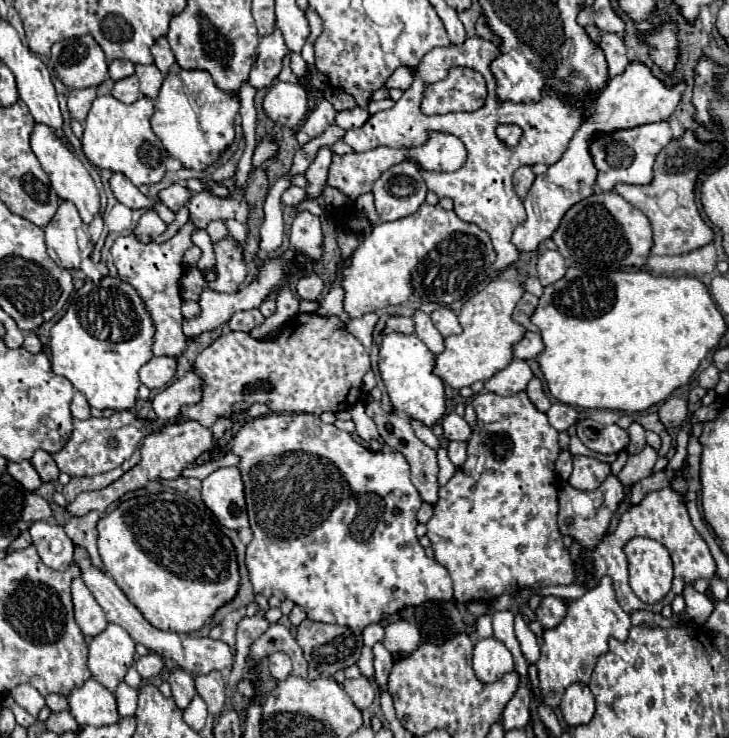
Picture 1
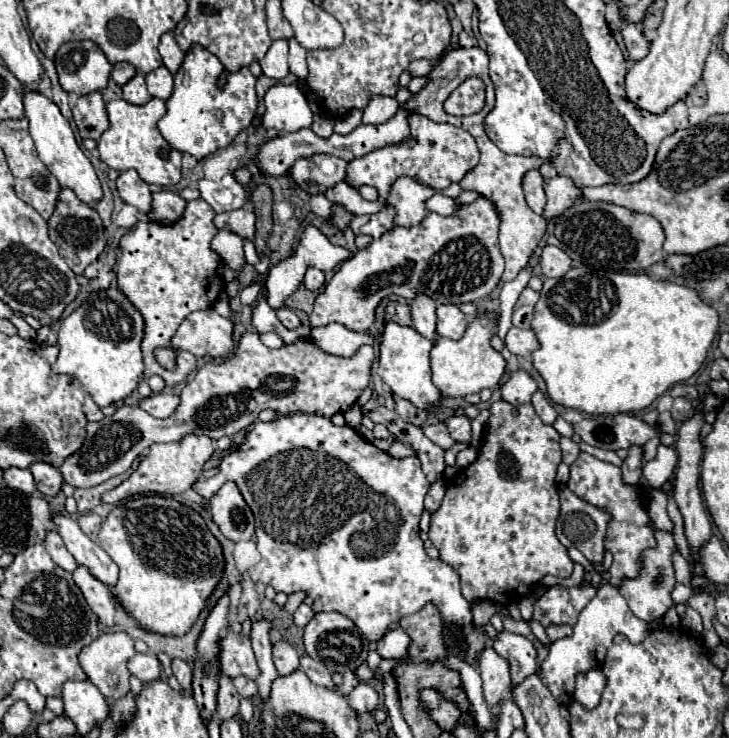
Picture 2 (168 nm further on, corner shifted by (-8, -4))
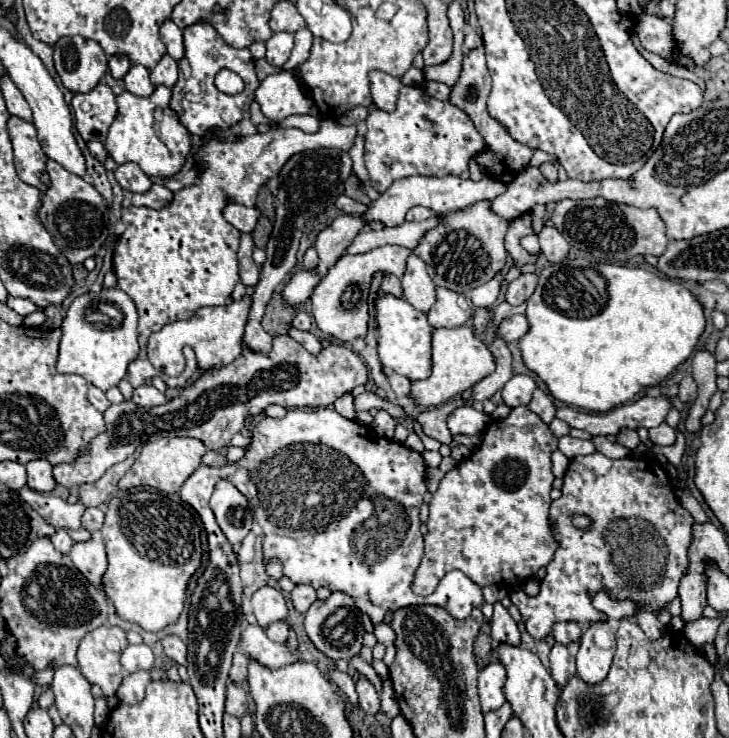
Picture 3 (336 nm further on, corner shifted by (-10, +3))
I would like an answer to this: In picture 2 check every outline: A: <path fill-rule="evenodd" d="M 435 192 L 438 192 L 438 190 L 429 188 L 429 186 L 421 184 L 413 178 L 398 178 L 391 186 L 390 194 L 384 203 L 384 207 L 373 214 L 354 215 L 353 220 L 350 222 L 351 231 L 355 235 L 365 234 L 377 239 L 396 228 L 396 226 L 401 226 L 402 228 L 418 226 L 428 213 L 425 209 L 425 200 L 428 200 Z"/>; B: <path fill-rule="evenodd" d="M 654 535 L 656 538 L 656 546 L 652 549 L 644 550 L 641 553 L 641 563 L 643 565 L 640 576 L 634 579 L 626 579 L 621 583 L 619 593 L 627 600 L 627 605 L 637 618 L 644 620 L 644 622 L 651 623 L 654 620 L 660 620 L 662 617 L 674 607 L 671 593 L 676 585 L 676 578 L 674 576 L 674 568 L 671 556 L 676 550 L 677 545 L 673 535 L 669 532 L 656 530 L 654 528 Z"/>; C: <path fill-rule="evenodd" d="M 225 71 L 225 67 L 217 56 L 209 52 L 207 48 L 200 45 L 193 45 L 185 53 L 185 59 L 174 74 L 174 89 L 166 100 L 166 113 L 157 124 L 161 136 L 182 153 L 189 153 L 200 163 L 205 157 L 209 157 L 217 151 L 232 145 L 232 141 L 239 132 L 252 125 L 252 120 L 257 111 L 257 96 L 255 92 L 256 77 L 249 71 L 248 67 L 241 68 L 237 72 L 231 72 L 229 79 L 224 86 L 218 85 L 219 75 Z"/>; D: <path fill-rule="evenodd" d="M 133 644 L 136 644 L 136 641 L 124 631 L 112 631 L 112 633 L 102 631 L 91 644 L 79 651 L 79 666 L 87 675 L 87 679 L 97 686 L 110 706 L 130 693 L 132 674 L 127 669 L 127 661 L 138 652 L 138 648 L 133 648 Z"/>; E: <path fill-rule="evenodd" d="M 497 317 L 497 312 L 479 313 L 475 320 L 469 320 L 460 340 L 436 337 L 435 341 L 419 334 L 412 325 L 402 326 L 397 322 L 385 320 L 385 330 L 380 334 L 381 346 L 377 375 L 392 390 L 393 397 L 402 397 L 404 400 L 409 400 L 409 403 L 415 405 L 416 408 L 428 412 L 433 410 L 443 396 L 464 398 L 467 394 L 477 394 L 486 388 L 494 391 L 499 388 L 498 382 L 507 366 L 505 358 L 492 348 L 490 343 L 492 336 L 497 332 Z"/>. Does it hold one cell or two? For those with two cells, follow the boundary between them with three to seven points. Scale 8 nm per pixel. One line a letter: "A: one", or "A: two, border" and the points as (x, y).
A: two, border (385, 202), (395, 209), (393, 221), (396, 225)
B: one
C: one
D: one
E: two, border (434, 341), (429, 353), (431, 381), (442, 396)

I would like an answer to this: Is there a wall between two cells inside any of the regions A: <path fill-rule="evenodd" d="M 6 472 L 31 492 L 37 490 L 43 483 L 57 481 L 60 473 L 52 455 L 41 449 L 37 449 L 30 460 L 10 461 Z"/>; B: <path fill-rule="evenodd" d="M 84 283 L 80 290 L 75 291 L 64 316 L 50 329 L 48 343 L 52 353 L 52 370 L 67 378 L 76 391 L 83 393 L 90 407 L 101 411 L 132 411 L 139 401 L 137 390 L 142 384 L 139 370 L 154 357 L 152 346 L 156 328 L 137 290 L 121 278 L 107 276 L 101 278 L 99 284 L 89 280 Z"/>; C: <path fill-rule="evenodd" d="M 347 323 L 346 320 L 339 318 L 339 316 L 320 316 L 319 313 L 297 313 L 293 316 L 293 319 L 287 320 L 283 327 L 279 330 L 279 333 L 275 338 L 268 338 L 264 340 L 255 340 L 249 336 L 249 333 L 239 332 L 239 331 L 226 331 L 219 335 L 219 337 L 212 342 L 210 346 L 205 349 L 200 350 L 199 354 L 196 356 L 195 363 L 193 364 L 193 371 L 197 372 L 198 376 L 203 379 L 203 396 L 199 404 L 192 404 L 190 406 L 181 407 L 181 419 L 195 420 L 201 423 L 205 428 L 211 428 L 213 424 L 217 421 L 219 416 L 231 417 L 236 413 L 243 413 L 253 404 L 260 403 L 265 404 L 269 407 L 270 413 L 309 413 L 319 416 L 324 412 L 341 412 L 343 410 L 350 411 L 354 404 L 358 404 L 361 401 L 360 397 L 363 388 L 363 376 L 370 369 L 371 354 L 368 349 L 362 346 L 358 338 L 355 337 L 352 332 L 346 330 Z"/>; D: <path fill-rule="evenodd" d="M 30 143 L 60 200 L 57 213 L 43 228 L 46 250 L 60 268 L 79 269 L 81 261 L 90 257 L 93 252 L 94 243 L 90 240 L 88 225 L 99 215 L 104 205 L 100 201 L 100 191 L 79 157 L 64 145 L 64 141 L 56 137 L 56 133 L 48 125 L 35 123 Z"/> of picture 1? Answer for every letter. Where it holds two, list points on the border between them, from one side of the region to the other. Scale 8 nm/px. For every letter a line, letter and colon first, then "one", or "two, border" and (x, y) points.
A: two, border (30, 460), (30, 463), (44, 482)
B: one
C: one
D: two, border (60, 201), (69, 201), (78, 212), (80, 219), (87, 225)

